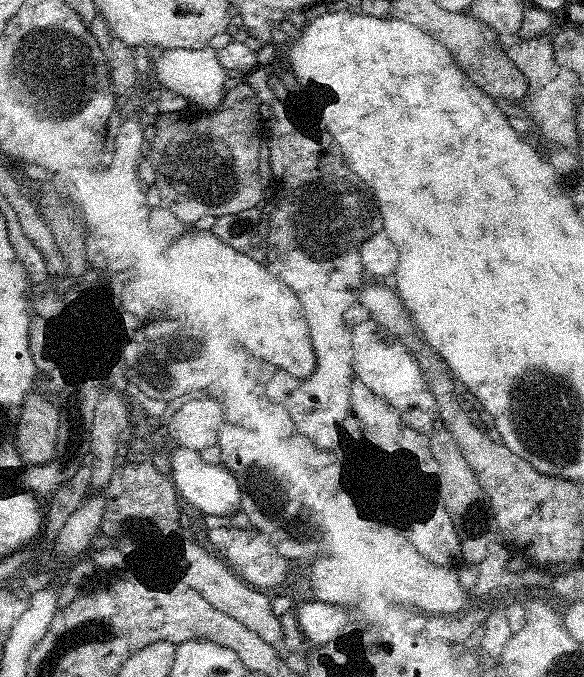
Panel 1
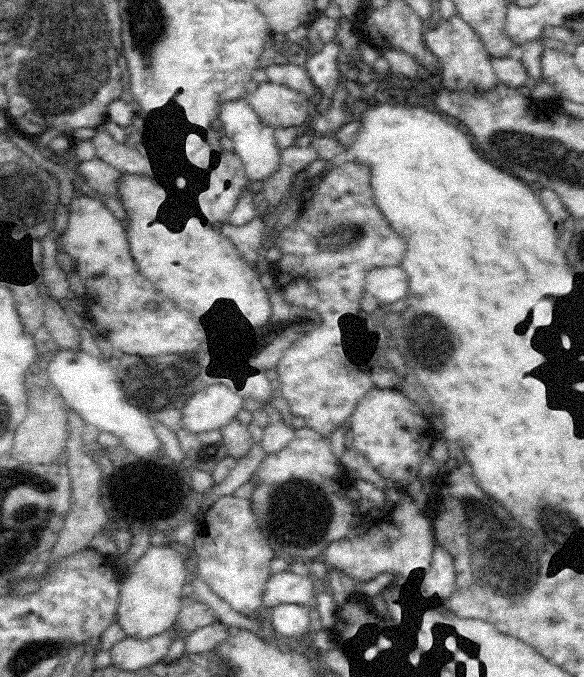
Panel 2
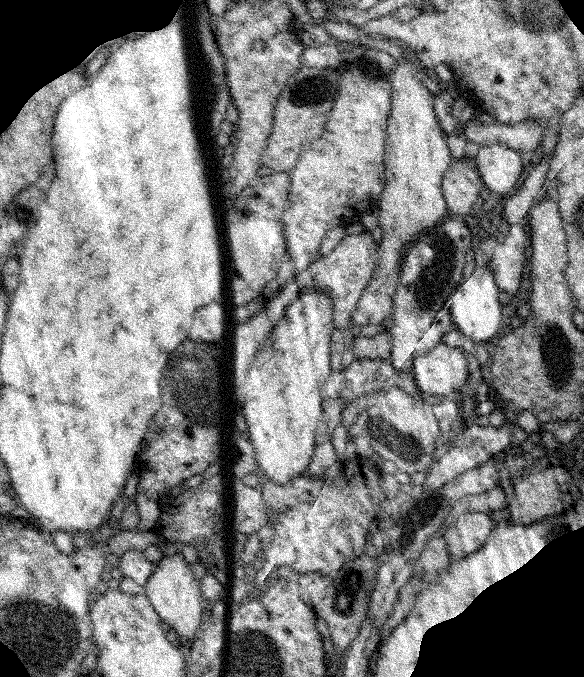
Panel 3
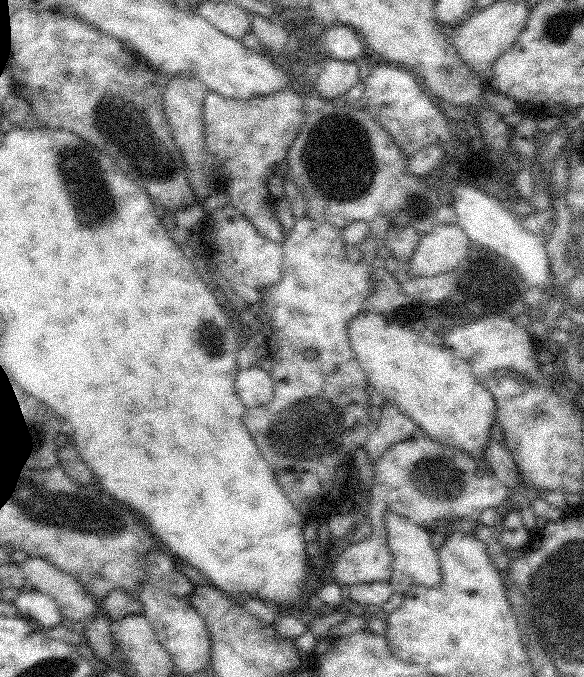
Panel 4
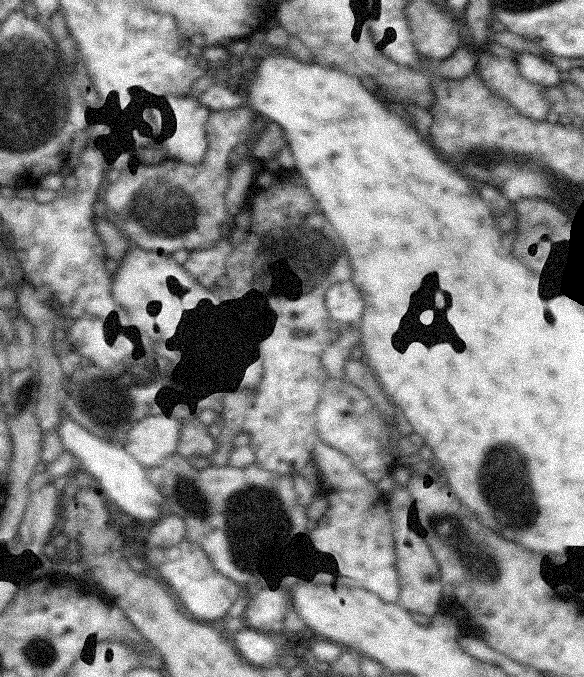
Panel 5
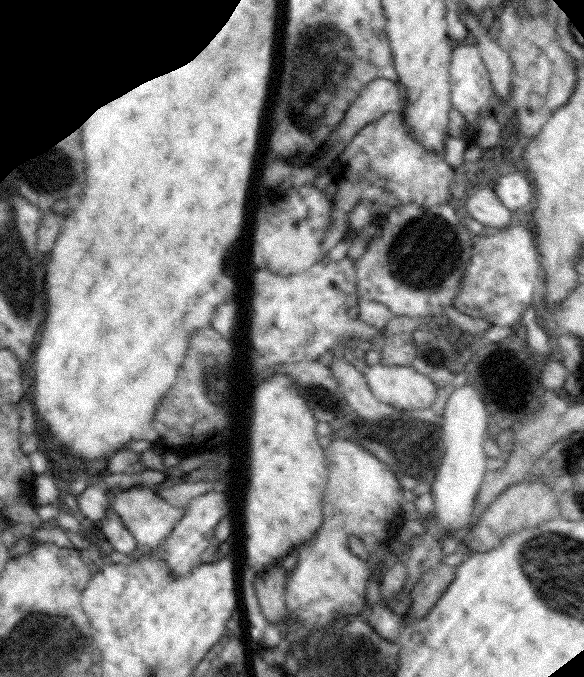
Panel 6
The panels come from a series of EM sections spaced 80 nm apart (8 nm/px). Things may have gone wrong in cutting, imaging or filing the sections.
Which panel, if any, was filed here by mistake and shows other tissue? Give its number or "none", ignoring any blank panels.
none

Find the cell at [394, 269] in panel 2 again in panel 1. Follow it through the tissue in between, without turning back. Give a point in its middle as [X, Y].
[380, 255]

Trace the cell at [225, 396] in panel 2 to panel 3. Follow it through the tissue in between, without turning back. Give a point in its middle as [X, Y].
[442, 371]

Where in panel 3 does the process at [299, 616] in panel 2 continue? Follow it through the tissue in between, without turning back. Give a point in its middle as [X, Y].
[500, 166]

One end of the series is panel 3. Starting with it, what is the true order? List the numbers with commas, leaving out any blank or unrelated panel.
3, 1, 5, 4, 6, 2

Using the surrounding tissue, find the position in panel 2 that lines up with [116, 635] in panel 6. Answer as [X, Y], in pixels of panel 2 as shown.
[201, 11]

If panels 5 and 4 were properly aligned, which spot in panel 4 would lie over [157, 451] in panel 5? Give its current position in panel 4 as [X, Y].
[443, 237]

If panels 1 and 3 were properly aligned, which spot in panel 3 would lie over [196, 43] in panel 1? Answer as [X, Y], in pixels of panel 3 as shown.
[145, 597]

